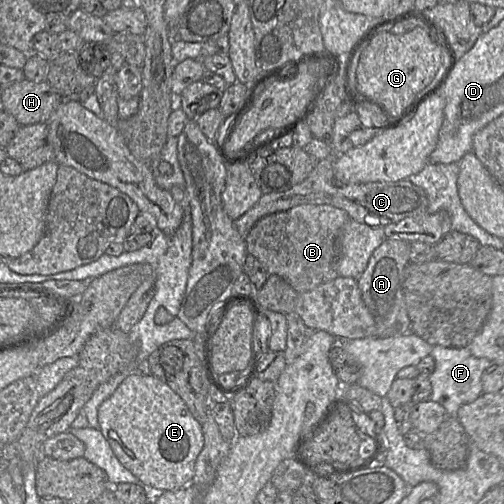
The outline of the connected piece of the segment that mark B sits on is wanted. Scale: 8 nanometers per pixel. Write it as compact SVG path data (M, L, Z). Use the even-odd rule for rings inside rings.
M323 204L298 205L289 210L266 215L259 219L245 238L248 254L257 258L269 274L286 280L300 294L334 280L338 275L338 236L351 218L346 211Z

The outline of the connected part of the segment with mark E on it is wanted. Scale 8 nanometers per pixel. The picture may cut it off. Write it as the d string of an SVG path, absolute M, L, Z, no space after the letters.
M132 373L98 408L99 430L120 463L143 484L161 490L175 490L191 482L194 463L203 447L201 424L166 383L152 374Z

